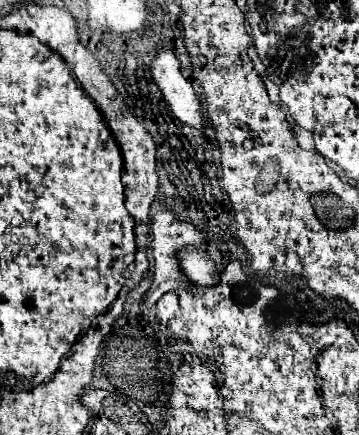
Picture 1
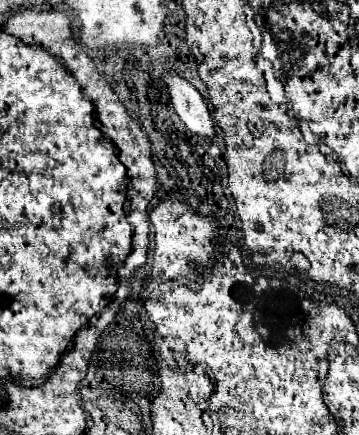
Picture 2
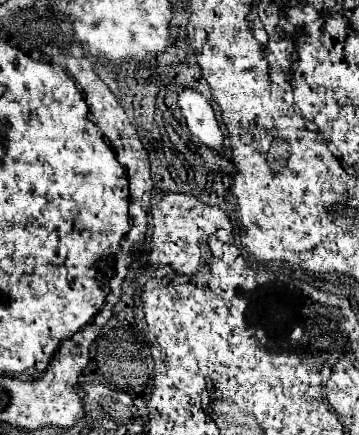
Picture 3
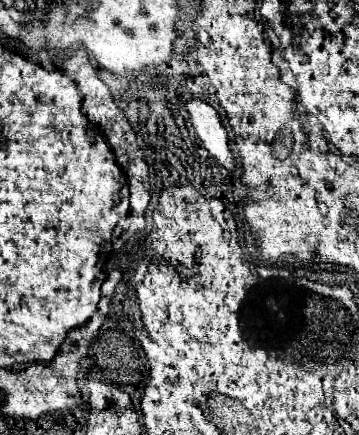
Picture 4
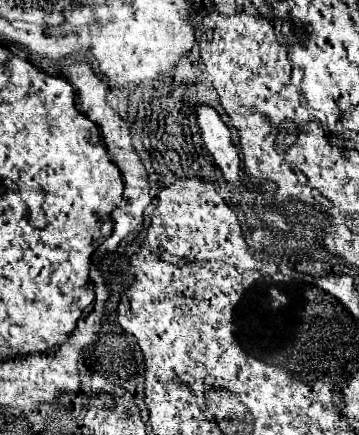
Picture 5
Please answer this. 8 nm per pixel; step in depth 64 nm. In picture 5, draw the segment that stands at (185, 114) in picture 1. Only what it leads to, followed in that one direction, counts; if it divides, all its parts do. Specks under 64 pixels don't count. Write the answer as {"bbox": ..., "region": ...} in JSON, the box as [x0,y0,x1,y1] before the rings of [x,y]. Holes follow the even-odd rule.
{"bbox":[194,106,246,188],"region":[[[194,106],[196,122],[202,132],[202,140],[210,150],[214,162],[222,168],[226,180],[236,188],[246,188],[240,182],[240,158],[230,140],[230,130],[212,106]]]}

